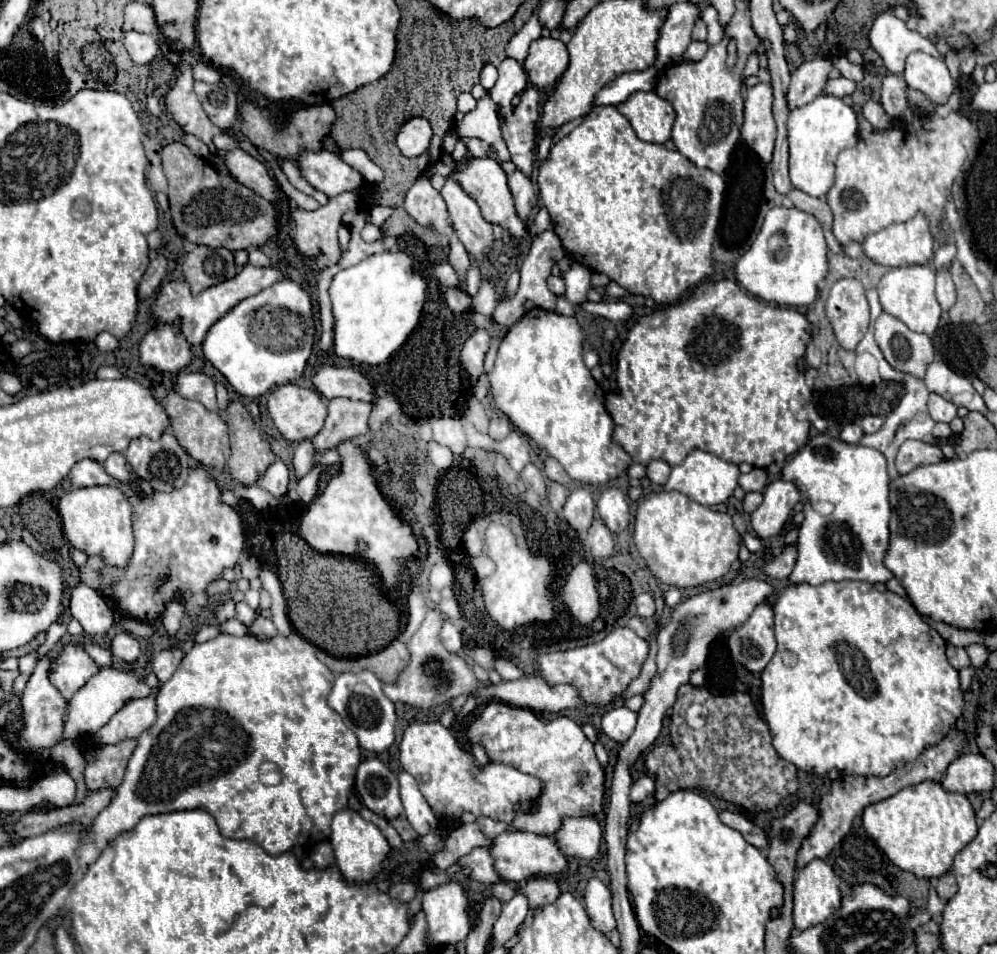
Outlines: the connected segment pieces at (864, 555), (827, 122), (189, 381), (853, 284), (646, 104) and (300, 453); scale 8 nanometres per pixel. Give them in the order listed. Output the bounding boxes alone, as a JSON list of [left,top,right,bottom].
[[781,434,893,584],[787,94,857,198],[175,372,219,410],[825,278,869,350],[617,92,675,144],[293,440,317,478]]

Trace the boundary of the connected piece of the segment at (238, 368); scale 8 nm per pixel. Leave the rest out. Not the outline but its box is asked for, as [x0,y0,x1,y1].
[203,280,315,398]

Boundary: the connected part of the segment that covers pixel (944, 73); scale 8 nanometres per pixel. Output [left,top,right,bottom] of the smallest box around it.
[903,52,957,104]

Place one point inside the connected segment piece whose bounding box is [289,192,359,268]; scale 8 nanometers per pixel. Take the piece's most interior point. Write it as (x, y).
(317, 230)

